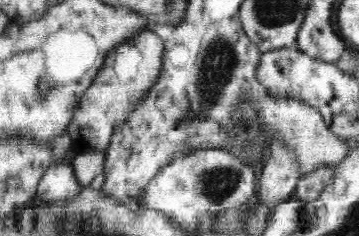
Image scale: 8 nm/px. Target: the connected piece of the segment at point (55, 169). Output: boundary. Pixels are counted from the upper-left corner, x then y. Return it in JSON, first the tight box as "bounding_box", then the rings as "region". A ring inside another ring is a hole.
{"bounding_box":[37,160,84,202],"region":[[[71,160],[52,162],[44,172],[37,189],[37,202],[69,199],[82,193],[84,185],[74,176]]]}

